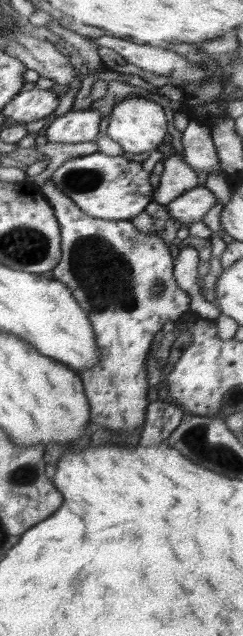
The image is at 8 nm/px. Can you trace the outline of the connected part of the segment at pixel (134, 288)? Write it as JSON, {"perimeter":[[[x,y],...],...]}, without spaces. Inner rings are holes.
{"perimeter":[[[51,178],[48,179],[40,189],[41,193],[44,194],[44,197],[48,200],[48,203],[52,206],[52,209],[54,209],[54,216],[58,221],[61,231],[60,237],[62,237],[60,240],[60,253],[62,253],[62,256],[60,256],[60,262],[52,269],[52,275],[54,275],[54,279],[65,283],[67,289],[70,289],[74,299],[76,299],[78,305],[82,308],[82,311],[88,315],[88,319],[90,319],[90,323],[92,323],[94,339],[96,339],[96,344],[98,345],[98,353],[100,353],[98,362],[96,362],[92,368],[86,368],[86,370],[82,370],[82,372],[78,373],[82,379],[84,393],[86,394],[86,397],[88,397],[88,401],[90,401],[90,421],[92,421],[92,423],[98,423],[98,425],[102,425],[102,427],[106,427],[106,429],[112,429],[112,431],[134,431],[136,427],[142,427],[142,423],[144,423],[144,411],[146,411],[146,407],[148,407],[149,400],[146,399],[146,393],[148,393],[148,389],[146,389],[146,387],[148,387],[148,381],[146,381],[146,379],[148,379],[148,374],[144,363],[146,363],[154,335],[162,329],[166,322],[176,323],[178,318],[189,312],[191,298],[184,289],[181,289],[176,285],[176,280],[174,280],[175,250],[167,247],[162,238],[156,236],[156,234],[140,232],[130,220],[104,220],[94,219],[91,216],[88,216],[86,212],[83,212],[74,204],[74,201],[72,201],[70,197],[66,196],[66,194],[62,193],[62,191],[59,191],[54,186]],[[156,284],[165,285],[165,289],[161,295],[153,295],[151,293],[152,288],[154,288]]]}

